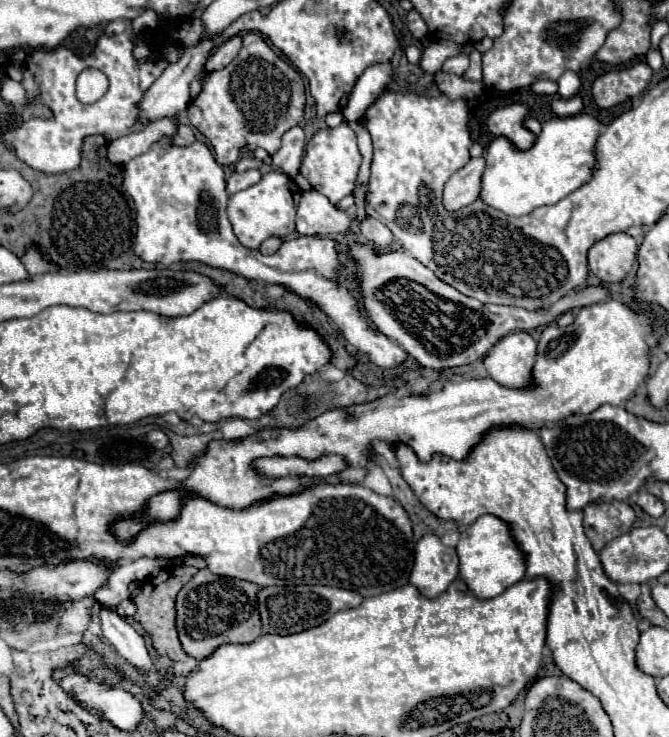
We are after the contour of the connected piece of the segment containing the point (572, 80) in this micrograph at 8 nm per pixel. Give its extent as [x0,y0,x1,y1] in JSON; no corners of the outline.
[558,71,580,99]

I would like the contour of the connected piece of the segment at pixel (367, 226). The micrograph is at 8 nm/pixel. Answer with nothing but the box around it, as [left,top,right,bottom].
[360,217,396,251]

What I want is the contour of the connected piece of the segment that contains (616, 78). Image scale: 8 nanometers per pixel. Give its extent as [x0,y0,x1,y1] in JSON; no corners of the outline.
[592,63,652,109]

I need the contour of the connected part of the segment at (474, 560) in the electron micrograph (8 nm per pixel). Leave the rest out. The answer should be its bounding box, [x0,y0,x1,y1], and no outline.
[456,515,526,599]

